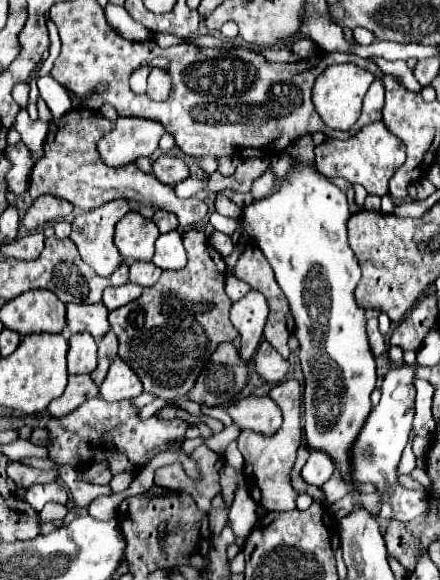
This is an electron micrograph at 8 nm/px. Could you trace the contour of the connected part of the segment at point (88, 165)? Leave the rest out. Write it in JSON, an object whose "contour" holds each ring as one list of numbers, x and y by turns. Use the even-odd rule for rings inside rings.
{"contour":[[73,108,59,120,49,122,49,134,45,144,45,156,33,166,31,172,31,198,39,198,43,194,51,194,63,200,69,200,75,208,93,210,111,200,127,198,131,202,139,202,145,206,153,206,159,210,167,210,177,216,179,226,199,224,207,216,207,204,199,198,177,198,173,188,159,182,155,176,141,172,135,164,127,164,121,168,111,168,101,162,97,152,97,142,103,134,107,134,113,124,101,118,99,112,87,108]]}

